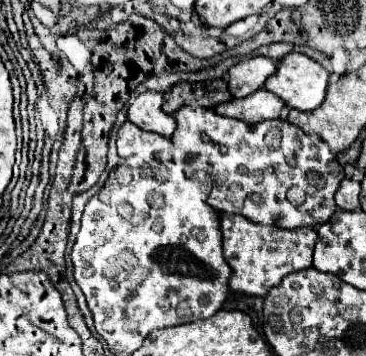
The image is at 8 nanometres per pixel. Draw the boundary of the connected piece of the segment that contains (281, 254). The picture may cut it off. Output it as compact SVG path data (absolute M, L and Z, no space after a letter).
M222 214L222 234L224 256L232 268L230 288L250 296L266 296L286 274L310 268L318 238L316 230L272 230L272 226L256 226L234 214Z

